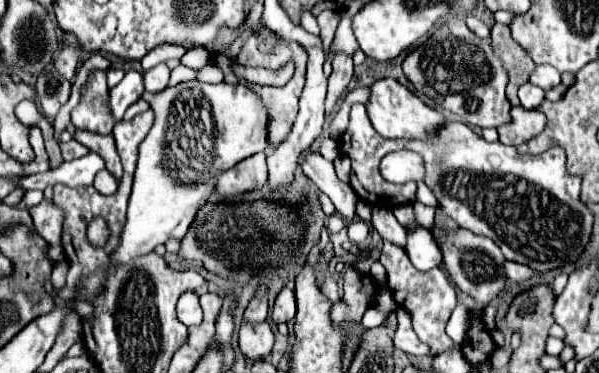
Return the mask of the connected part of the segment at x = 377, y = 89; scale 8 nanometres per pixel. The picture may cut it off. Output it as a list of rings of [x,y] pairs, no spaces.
[[[394,78],[376,80],[370,86],[366,110],[374,130],[384,138],[426,138],[434,128],[438,128],[446,120],[438,110],[426,106],[418,96],[414,96],[406,86],[402,86]]]

